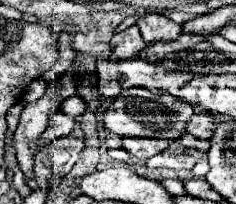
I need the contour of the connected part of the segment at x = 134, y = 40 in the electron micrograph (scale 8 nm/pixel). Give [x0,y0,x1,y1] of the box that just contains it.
[111,24,145,60]

